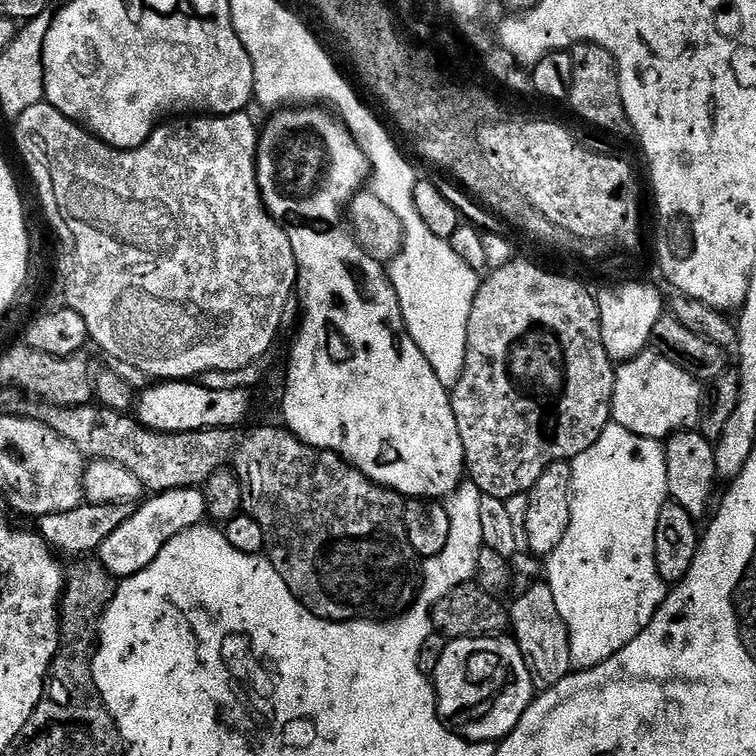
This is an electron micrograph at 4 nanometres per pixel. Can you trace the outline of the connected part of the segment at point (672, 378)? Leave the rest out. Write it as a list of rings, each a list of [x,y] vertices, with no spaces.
[[[645,350],[632,360],[625,360],[616,368],[616,381],[612,395],[612,420],[618,426],[651,440],[667,441],[678,432],[695,429],[700,422],[700,402],[702,399],[701,381],[695,380],[682,366],[674,366],[670,358],[661,352]]]

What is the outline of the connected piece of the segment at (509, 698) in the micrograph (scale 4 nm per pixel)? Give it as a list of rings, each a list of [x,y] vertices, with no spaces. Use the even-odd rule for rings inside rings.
[[[503,635],[463,636],[460,640],[448,640],[444,653],[436,664],[436,712],[441,720],[458,736],[469,742],[499,742],[518,726],[522,714],[532,705],[534,681],[532,671],[526,666],[515,639],[503,640]]]

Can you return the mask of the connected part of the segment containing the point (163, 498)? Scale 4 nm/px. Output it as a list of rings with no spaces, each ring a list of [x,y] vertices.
[[[179,488],[169,492],[157,492],[149,495],[133,511],[132,516],[126,518],[126,522],[122,522],[122,526],[118,526],[118,530],[114,530],[114,534],[110,534],[106,542],[102,542],[98,550],[98,558],[106,566],[106,570],[110,570],[112,576],[117,578],[133,576],[146,570],[146,566],[150,566],[150,562],[158,558],[162,546],[166,546],[170,538],[182,534],[195,524],[205,523],[205,520],[204,494],[200,488]]]

